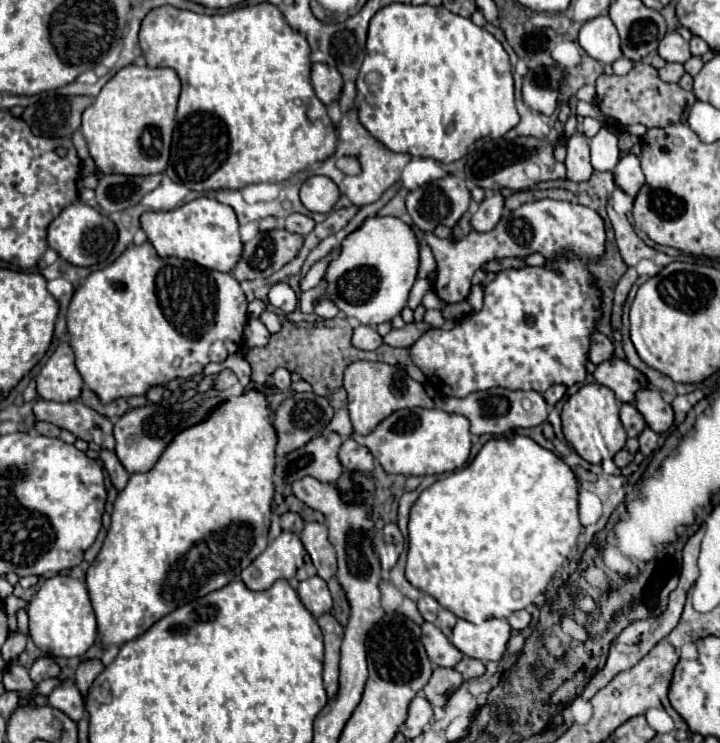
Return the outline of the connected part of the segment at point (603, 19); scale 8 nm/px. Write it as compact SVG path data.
M600 15L586 21L580 27L578 39L580 47L600 63L614 63L618 57L622 57L618 31L608 15Z

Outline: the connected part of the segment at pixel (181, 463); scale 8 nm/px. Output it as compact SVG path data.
M248 389L240 397L226 397L204 421L176 433L150 471L130 475L128 485L114 501L112 525L102 549L86 573L106 649L142 635L178 605L222 589L268 547L276 441L278 435L264 391Z

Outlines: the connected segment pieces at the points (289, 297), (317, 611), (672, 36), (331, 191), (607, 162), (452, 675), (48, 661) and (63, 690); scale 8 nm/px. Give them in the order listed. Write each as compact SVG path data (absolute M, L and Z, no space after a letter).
M276 283L276 285L272 285L268 297L270 297L270 303L276 309L282 309L286 315L290 315L296 309L296 305L298 305L298 297L288 287L288 283Z
M310 577L306 581L300 581L298 585L298 597L302 601L302 605L314 615L320 617L322 613L332 609L332 597L330 591L326 587L326 581L322 581L320 577Z
M668 33L658 45L658 55L668 63L686 63L692 57L688 41L684 41L680 33Z
M314 175L306 179L304 185L300 187L302 205L312 213L328 213L338 201L338 197L340 197L340 191L334 185L334 181L322 175Z
M600 129L596 137L590 139L590 149L592 149L592 167L596 171L612 171L620 159L620 149L618 149L618 139L612 131Z
M436 667L432 671L430 681L426 683L426 687L422 689L424 697L436 705L436 707L444 707L448 697L454 693L454 689L458 689L458 685L462 685L462 675L456 673L454 669L444 669L444 667Z
M48 655L38 657L38 659L32 663L32 667L28 669L28 673L30 673L30 677L32 677L34 683L42 683L42 681L48 679L48 677L58 677L60 671L62 671L60 665L54 661L54 657L48 657Z
M66 681L62 687L56 687L50 695L48 695L48 703L50 707L66 713L74 723L78 723L80 719L84 719L84 699L80 695L80 691L76 689L74 681Z

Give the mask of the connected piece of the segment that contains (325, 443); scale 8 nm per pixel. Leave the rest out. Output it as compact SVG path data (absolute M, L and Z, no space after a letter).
M336 433L316 437L302 449L288 453L278 463L278 477L288 485L304 477L314 477L322 483L336 483L342 475L342 465L338 461L340 445L342 437Z

